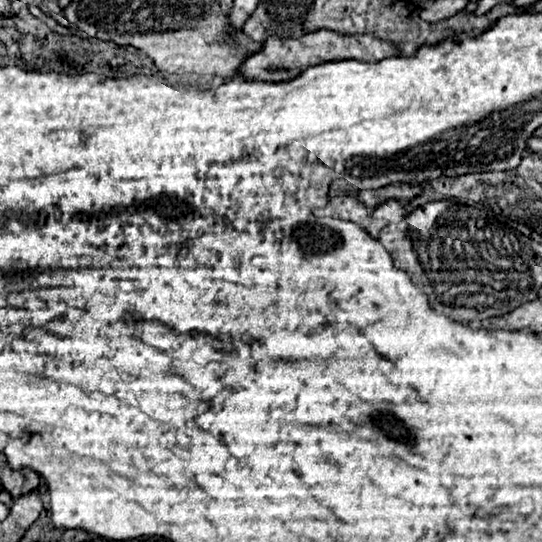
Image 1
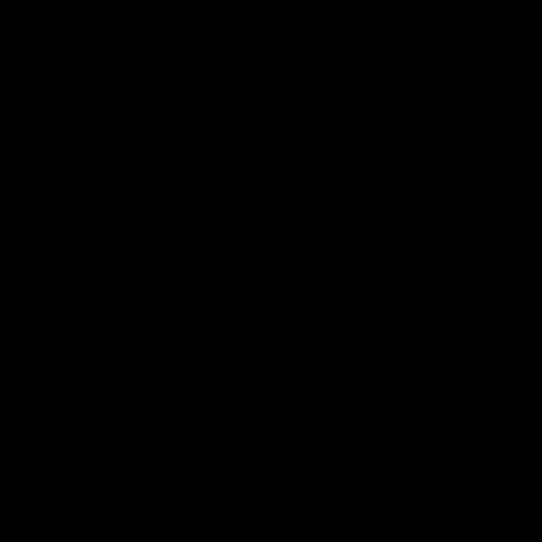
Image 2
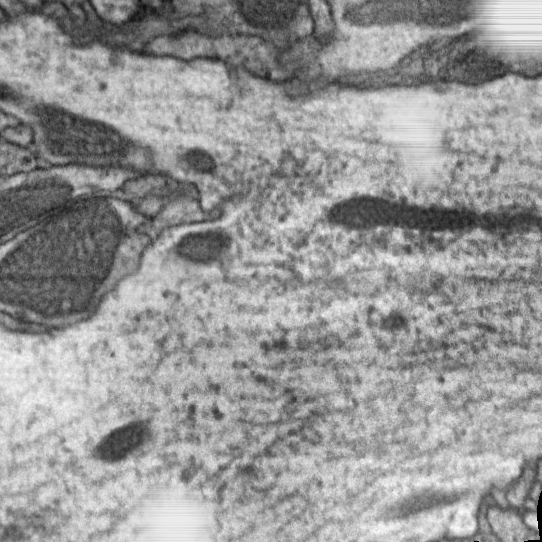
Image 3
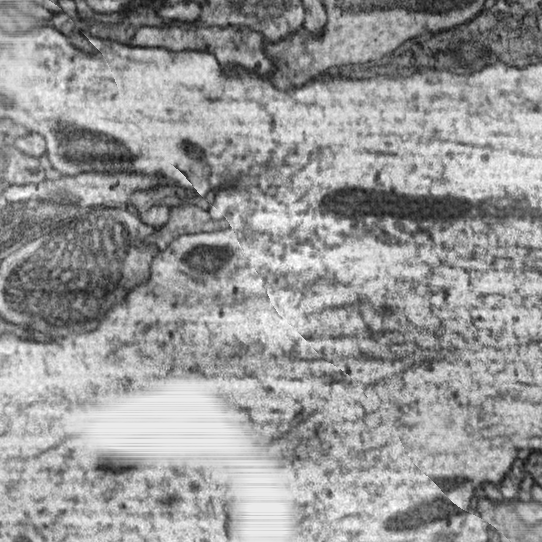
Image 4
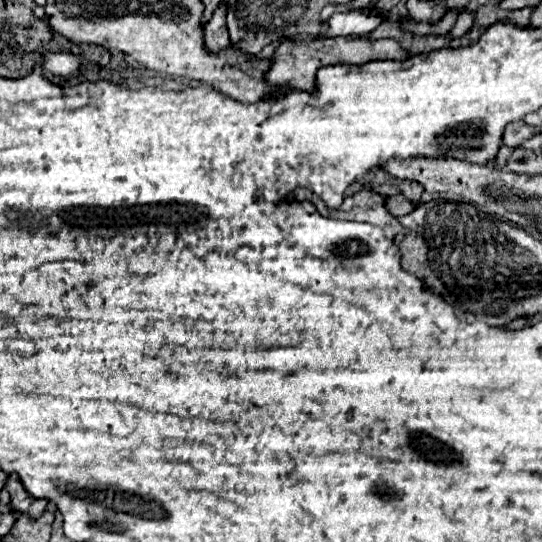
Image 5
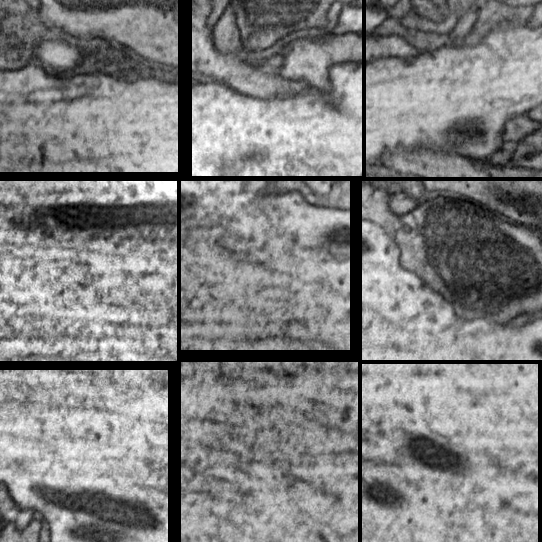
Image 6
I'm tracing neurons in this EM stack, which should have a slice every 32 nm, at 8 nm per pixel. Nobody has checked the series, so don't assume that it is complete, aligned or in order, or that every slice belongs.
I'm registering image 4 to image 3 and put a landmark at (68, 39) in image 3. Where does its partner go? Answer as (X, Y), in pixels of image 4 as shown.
(78, 49)

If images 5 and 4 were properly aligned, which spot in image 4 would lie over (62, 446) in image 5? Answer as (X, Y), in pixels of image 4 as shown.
(469, 436)

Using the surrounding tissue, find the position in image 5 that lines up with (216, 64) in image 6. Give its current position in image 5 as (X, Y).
(205, 69)

